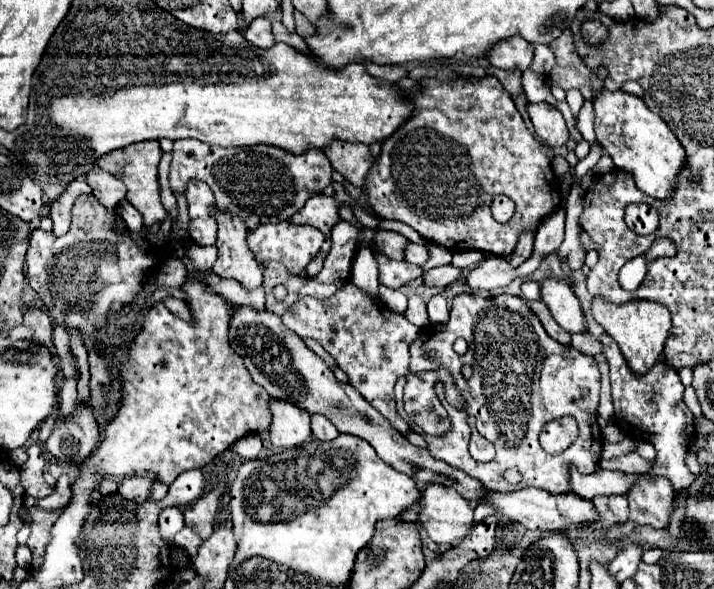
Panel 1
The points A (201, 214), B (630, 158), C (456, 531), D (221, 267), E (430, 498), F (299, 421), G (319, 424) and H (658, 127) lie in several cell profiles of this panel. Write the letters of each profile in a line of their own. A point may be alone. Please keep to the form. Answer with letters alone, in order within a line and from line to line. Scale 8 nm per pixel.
A
B H
C E
D
F
G

